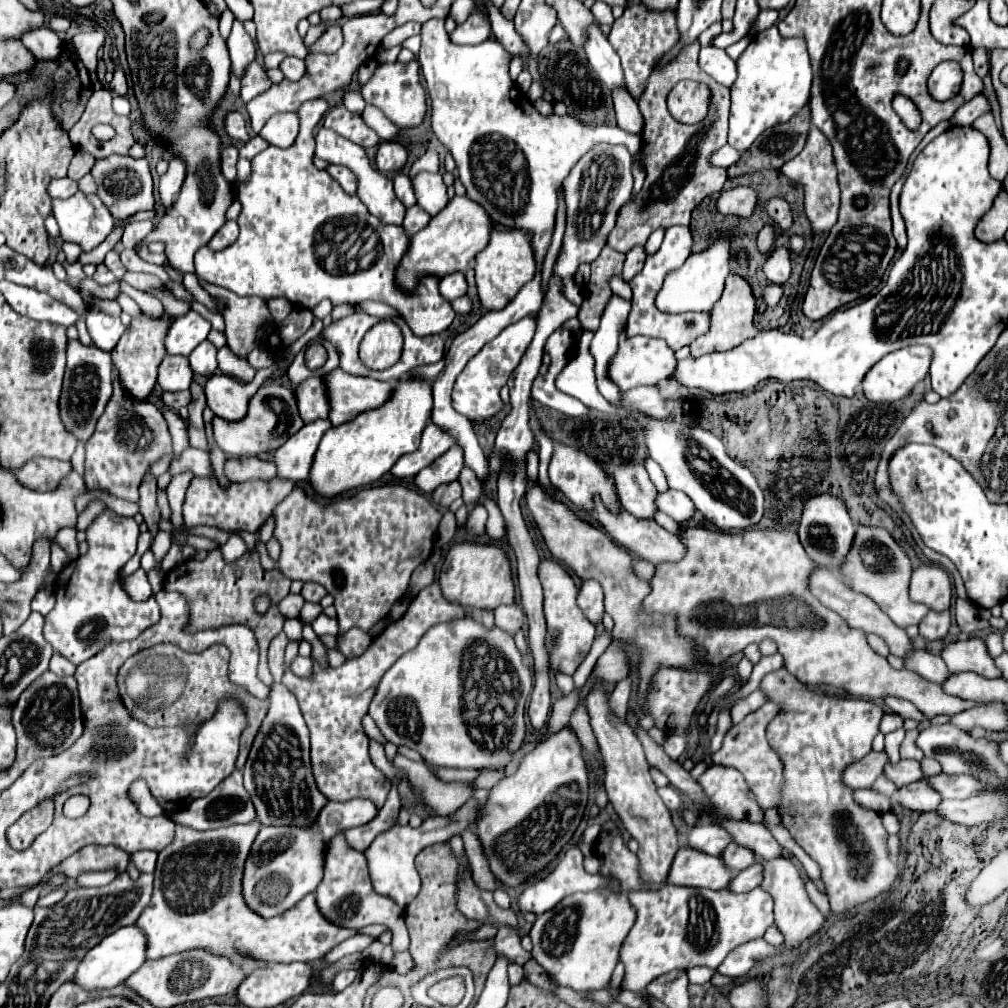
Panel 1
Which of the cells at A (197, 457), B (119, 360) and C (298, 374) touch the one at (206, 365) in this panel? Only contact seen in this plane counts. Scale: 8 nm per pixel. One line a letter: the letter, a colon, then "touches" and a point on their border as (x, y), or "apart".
A: apart
B: apart
C: apart

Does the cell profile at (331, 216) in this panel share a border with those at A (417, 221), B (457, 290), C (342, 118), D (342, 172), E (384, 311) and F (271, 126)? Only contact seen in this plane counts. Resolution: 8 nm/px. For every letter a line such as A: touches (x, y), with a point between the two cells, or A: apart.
A: touches (405, 232)
B: touches (441, 294)
C: touches (323, 116)
D: touches (339, 184)
E: touches (381, 302)
F: touches (295, 138)

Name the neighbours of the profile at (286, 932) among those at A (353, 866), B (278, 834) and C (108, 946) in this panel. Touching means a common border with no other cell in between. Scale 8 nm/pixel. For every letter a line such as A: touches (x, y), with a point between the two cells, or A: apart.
A: touches (326, 919)
B: touches (241, 888)
C: touches (145, 939)

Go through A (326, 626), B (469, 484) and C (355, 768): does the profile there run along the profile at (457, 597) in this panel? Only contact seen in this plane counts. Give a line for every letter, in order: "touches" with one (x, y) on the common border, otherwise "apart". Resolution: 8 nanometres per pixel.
A: apart
B: apart
C: touches (447, 600)

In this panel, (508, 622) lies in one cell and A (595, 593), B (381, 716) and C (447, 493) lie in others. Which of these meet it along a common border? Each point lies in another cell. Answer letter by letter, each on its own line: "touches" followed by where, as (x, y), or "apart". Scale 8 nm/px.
A: apart
B: touches (503, 631)
C: apart

